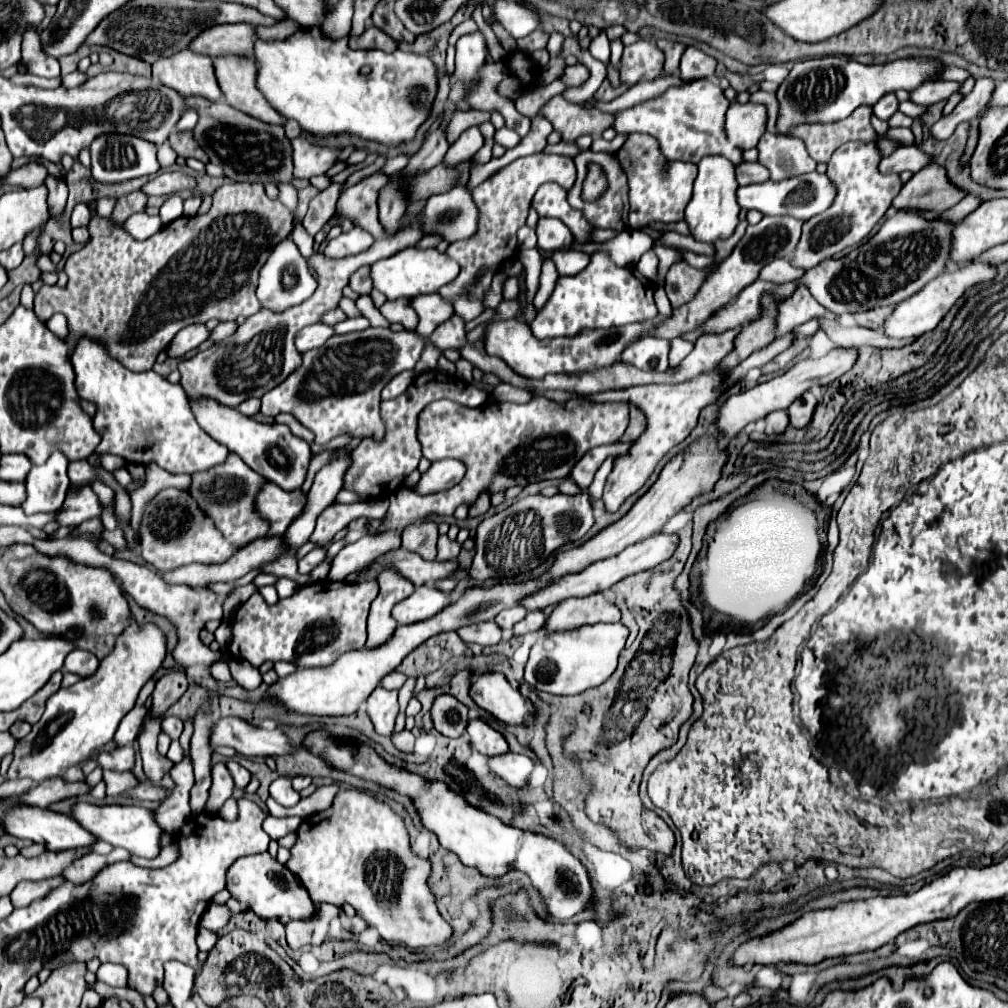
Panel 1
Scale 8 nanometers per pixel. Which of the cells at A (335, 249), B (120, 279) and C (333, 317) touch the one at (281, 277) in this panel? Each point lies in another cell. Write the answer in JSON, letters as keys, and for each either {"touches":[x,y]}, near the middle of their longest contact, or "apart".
{"A":"apart","B":{"touches":[262,268]},"C":"apart"}

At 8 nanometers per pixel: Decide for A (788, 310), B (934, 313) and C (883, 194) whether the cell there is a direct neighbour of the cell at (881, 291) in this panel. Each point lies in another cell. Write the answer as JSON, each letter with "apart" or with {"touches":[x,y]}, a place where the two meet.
{"A":{"touches":[810,293]},"B":{"touches":[919,289]},"C":{"touches":[819,265]}}

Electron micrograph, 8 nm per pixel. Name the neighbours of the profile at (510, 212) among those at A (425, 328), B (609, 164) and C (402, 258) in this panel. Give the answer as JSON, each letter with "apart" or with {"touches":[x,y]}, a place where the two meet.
{"A":{"touches":[441,297]},"B":{"touches":[575,174]},"C":{"touches":[458,272]}}

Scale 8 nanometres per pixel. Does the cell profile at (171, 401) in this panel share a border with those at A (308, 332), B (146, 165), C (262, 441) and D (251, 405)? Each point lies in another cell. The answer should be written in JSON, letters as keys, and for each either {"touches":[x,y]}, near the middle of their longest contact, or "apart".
{"A":"apart","B":"apart","C":{"touches":[206,431]},"D":"apart"}

